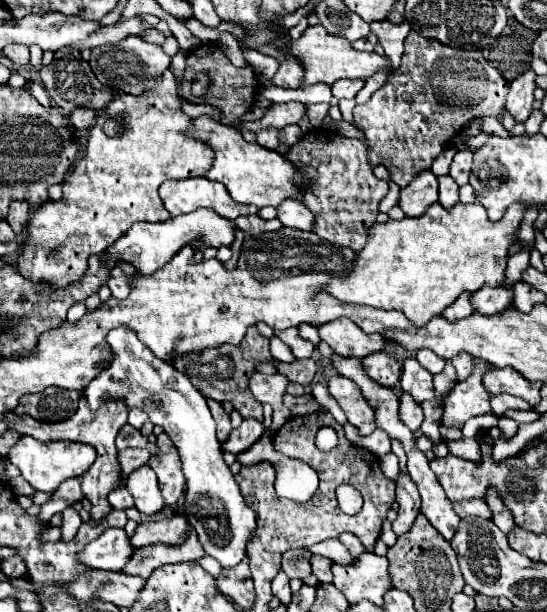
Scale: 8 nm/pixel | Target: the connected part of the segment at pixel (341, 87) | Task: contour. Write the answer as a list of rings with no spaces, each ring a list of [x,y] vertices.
[[[341,79],[331,85],[331,91],[335,99],[353,99],[363,85],[365,79]]]

